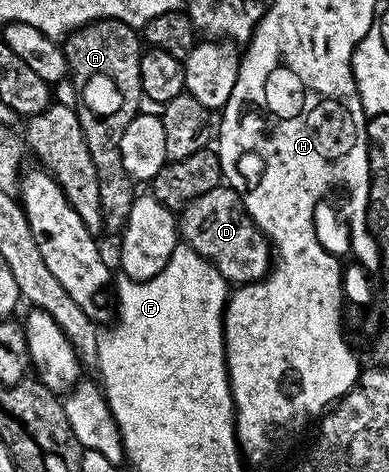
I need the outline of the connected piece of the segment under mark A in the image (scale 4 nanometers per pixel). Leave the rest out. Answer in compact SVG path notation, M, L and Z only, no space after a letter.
M101 18L67 34L61 43L61 48L66 53L69 77L71 79L74 77L74 86L78 89L76 109L80 128L84 132L84 144L88 144L88 152L92 155L92 164L96 168L96 180L100 180L102 224L107 231L118 232L125 226L128 212L136 197L136 183L128 176L128 172L124 172L124 164L120 164L120 136L124 136L124 128L132 124L132 120L144 106L140 88L140 60L144 42L135 27L124 24L120 20Z

